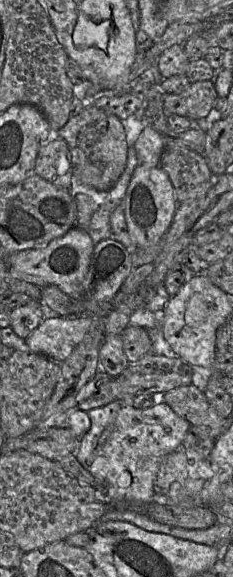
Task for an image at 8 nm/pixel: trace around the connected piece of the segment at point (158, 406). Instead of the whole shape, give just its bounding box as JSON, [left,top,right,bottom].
[75,399,191,507]

